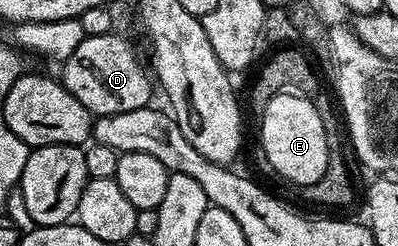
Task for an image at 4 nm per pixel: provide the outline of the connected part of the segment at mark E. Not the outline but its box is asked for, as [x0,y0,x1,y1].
[259,93,328,187]

